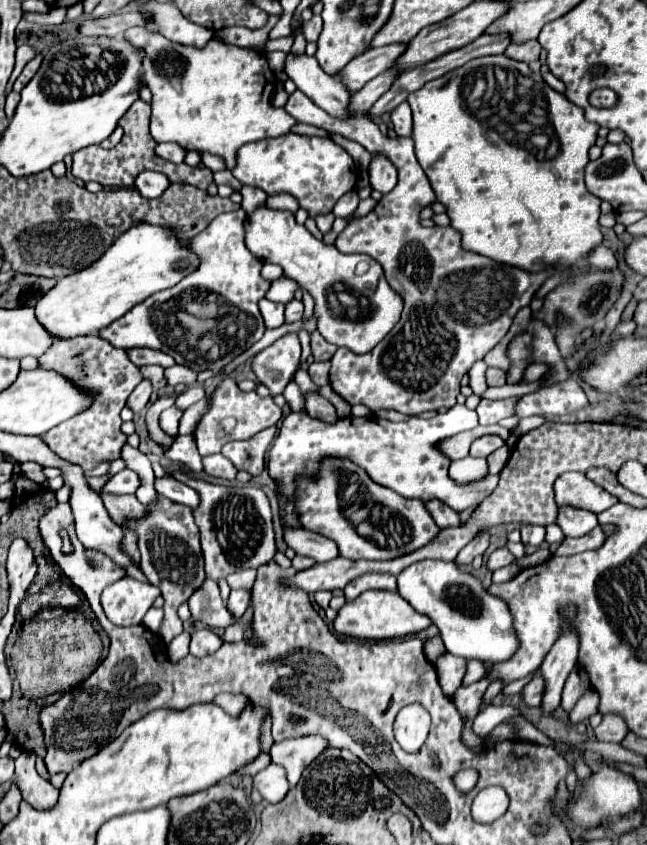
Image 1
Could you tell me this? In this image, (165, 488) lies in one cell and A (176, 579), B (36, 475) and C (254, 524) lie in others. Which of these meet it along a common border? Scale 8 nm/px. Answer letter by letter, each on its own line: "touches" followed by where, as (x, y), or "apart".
A: touches (174, 502)
B: apart
C: touches (188, 486)

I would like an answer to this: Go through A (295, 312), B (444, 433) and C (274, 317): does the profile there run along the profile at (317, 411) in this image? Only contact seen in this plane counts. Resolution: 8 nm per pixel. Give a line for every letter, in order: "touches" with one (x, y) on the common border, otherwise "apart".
A: apart
B: touches (321, 419)
C: apart

